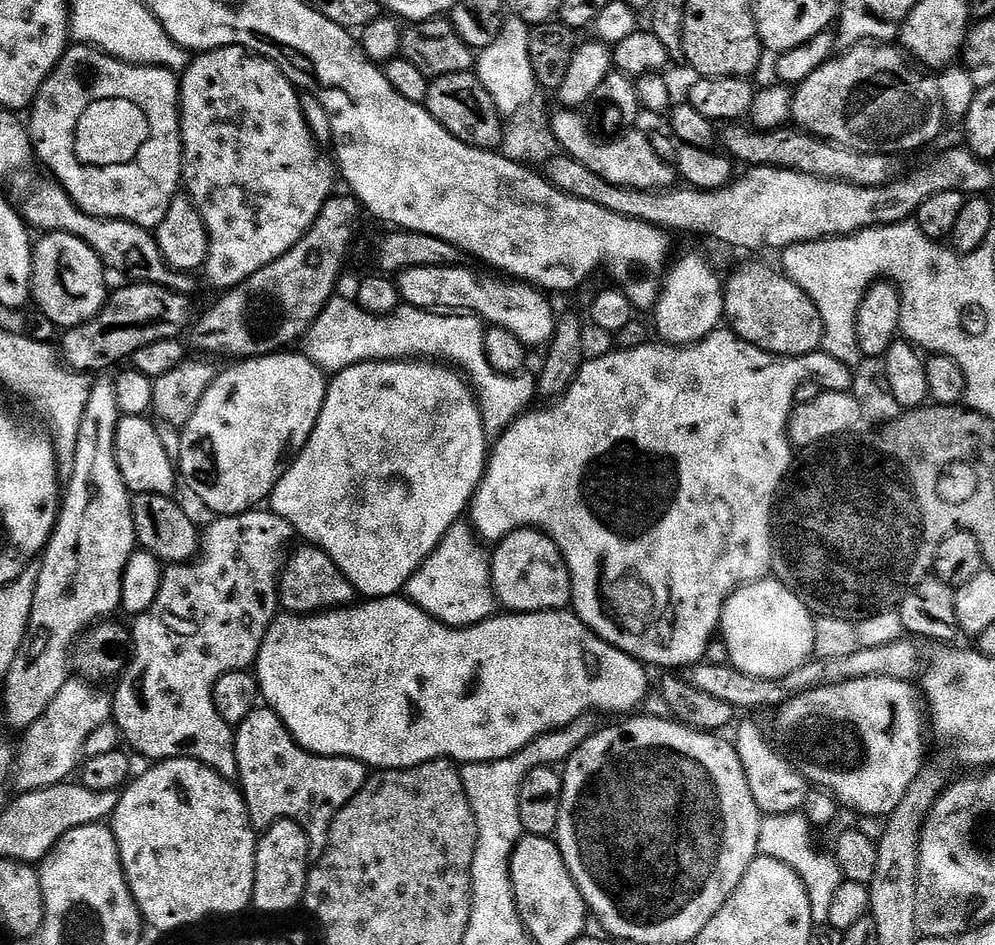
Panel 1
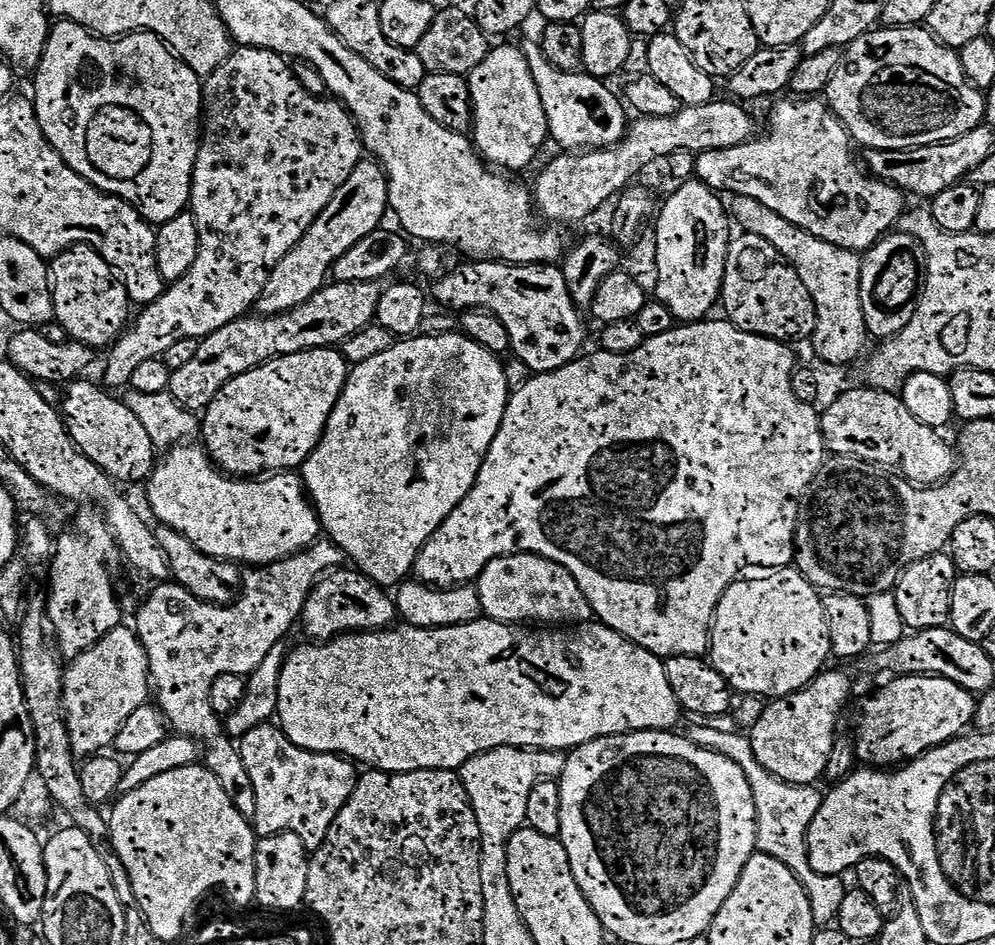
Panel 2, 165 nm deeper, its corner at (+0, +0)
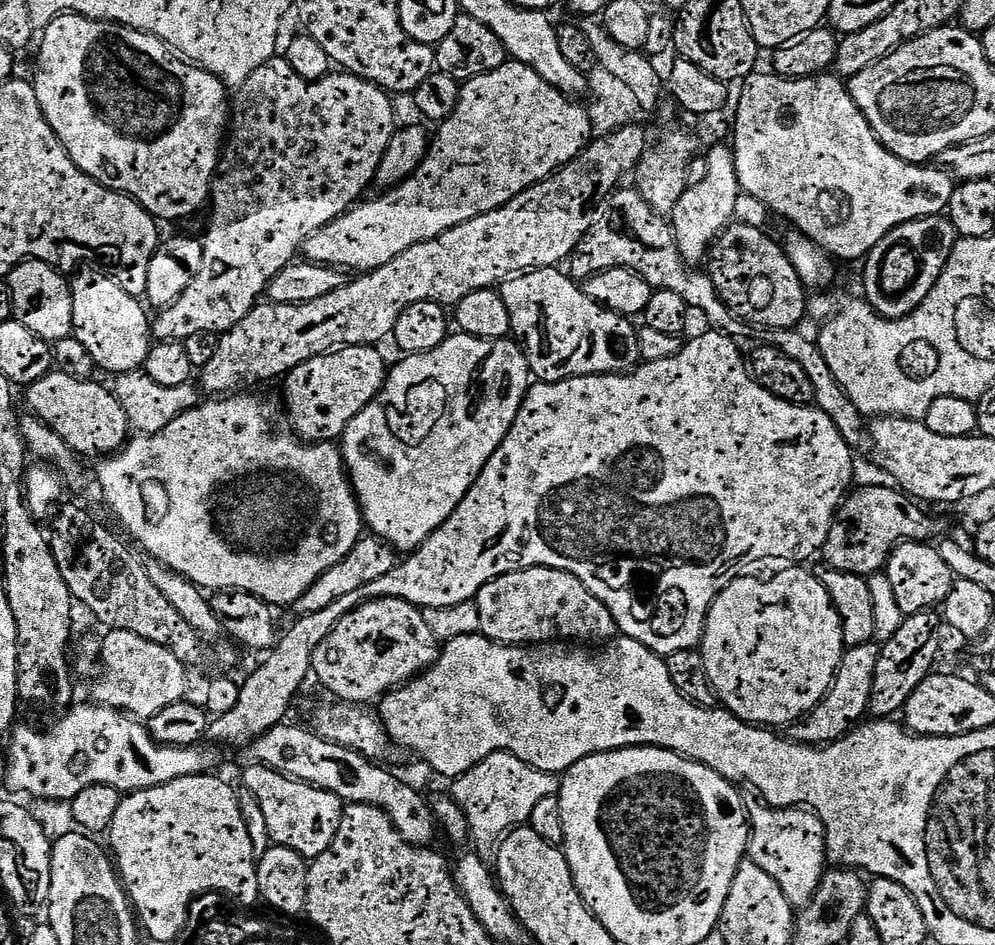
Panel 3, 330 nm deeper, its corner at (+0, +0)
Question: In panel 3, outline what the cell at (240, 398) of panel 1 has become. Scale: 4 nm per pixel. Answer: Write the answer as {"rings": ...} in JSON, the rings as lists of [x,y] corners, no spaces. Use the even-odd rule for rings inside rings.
{"rings":[[[349,344],[324,356],[302,362],[283,381],[288,395],[288,408],[296,423],[294,432],[305,442],[336,442],[343,437],[346,426],[372,399],[384,389],[390,371],[384,365],[381,349],[367,344]]]}

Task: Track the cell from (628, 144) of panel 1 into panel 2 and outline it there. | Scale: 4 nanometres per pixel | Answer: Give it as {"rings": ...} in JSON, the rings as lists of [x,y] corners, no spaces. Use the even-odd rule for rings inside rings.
{"rings":[[[535,39],[523,42],[522,49],[530,66],[530,74],[534,74],[534,86],[538,86],[538,98],[542,98],[542,110],[546,110],[548,134],[553,145],[556,143],[560,150],[575,154],[613,148],[622,139],[628,131],[630,116],[625,101],[621,97],[619,100],[605,81],[583,70],[563,72],[558,70],[558,66],[550,66]]]}

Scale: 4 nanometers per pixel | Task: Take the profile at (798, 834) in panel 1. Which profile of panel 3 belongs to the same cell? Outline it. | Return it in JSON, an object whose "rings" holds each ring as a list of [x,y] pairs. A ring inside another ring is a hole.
{"rings":[[[764,806],[761,809],[761,812],[753,811],[750,816],[748,856],[780,883],[780,888],[792,905],[807,905],[820,891],[820,880],[826,871],[829,841],[824,831],[824,822],[815,811],[804,806]]]}

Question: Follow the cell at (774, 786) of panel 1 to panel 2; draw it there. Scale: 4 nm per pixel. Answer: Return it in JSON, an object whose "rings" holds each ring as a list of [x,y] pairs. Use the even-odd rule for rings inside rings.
{"rings":[[[825,670],[815,680],[791,692],[789,696],[778,696],[752,724],[750,739],[752,753],[763,769],[774,774],[787,784],[794,786],[815,785],[830,762],[830,750],[838,739],[836,727],[840,715],[852,696],[852,680],[844,672]]]}

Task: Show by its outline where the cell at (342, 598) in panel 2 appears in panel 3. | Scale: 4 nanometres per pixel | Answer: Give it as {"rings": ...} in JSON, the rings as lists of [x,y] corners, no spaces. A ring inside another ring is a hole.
{"rings":[[[383,596],[381,600],[361,602],[333,626],[322,646],[314,650],[312,670],[315,679],[320,679],[321,686],[333,692],[337,701],[368,706],[431,668],[441,651],[441,641],[430,630],[421,609],[405,600]]]}

